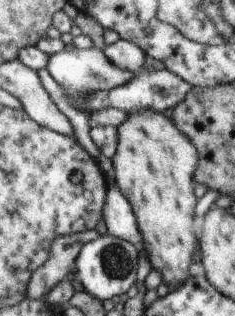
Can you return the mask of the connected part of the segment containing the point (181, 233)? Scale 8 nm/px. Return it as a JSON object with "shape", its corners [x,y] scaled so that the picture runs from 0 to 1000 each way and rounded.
{"shape":[[[630,345],[540,361],[494,418],[472,551],[511,614],[553,646],[638,848],[681,867],[698,899],[774,899],[834,797],[817,734],[817,671],[834,652],[817,544],[847,506],[830,459],[689,354]]]}

